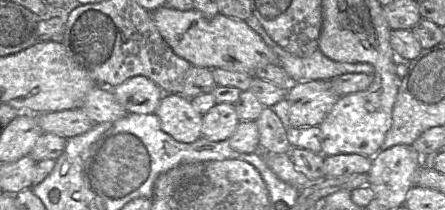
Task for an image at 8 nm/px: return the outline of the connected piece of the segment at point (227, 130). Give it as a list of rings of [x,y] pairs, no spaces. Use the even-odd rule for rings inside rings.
[[[217,103],[202,117],[202,137],[213,142],[228,140],[239,123],[233,104]]]

